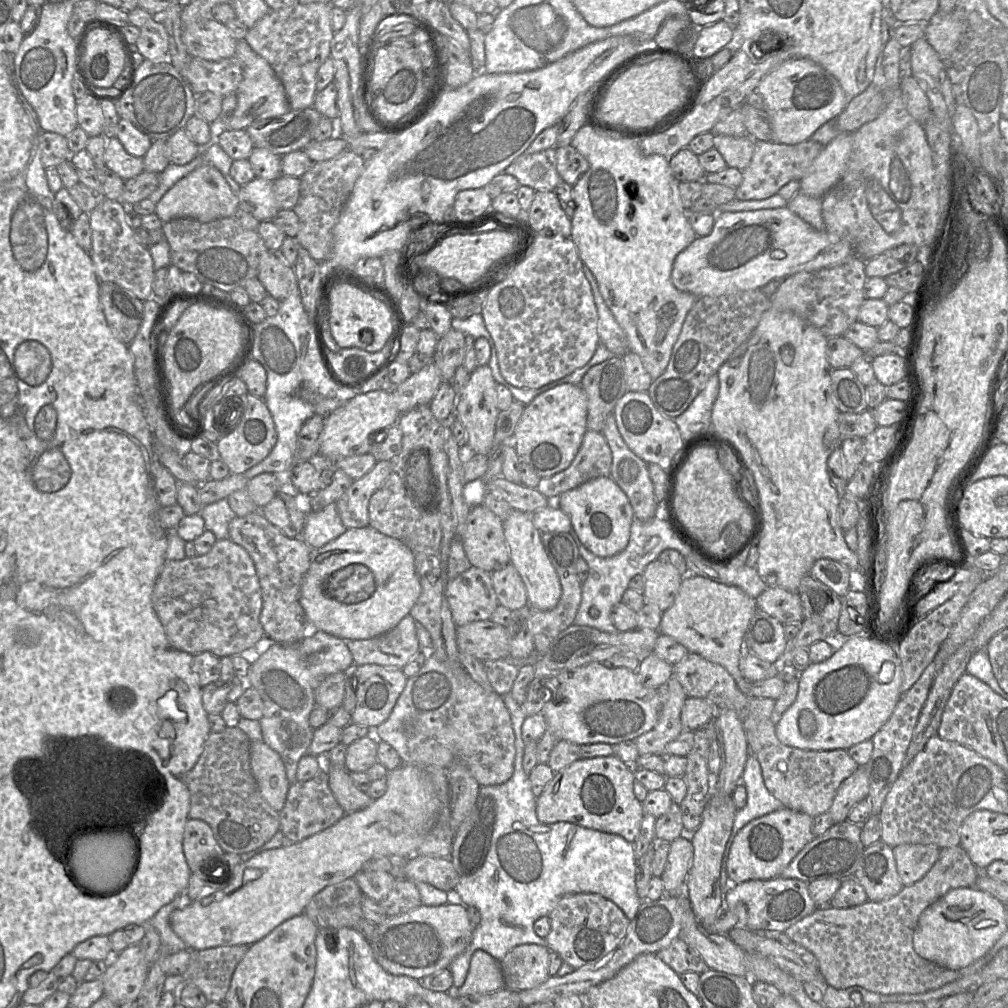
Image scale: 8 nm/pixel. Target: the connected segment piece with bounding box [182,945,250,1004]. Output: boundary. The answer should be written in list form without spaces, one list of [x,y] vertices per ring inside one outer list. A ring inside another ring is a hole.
[[[250,945],[220,946],[191,951],[191,959],[182,975],[186,984],[199,988],[208,1002],[223,1004],[234,971]]]

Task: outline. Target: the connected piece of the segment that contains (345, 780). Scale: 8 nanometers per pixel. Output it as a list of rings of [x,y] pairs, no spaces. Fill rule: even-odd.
[[[344,766],[326,768],[330,790],[346,814],[362,810],[372,803],[373,800],[353,784],[350,772]]]

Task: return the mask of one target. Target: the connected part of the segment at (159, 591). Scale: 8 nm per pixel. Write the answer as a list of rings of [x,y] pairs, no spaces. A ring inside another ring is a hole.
[[[230,539],[217,540],[211,551],[202,556],[185,557],[183,560],[167,560],[164,562],[162,571],[155,582],[152,592],[152,605],[162,624],[166,637],[170,645],[183,652],[196,655],[202,652],[210,652],[218,658],[224,656],[234,656],[253,647],[263,636],[264,629],[260,623],[260,614],[262,610],[262,592],[260,583],[256,574],[254,563],[248,552],[240,545]]]

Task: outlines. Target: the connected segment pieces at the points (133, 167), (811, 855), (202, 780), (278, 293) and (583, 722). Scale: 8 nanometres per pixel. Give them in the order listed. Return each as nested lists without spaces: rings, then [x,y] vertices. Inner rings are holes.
[[[117,137],[106,139],[104,163],[123,180],[128,180],[144,171],[143,157],[129,154]]]
[[[848,820],[835,823],[825,833],[814,837],[806,844],[792,861],[783,869],[779,877],[794,878],[810,883],[826,878],[853,878],[857,865],[863,855],[865,846],[861,841],[862,827]]]
[[[238,727],[210,732],[198,761],[184,774],[183,782],[190,793],[189,818],[206,822],[224,852],[250,852],[280,830],[279,812],[263,798],[251,771],[250,739]]]
[[[264,252],[259,262],[257,278],[268,295],[278,301],[299,292],[293,267],[286,264],[277,252]]]
[[[590,662],[574,669],[562,670],[551,679],[557,696],[543,706],[541,714],[546,720],[547,730],[558,740],[579,745],[615,745],[636,739],[650,731],[658,721],[663,689],[645,687],[637,671],[625,667],[608,668],[601,662]]]

